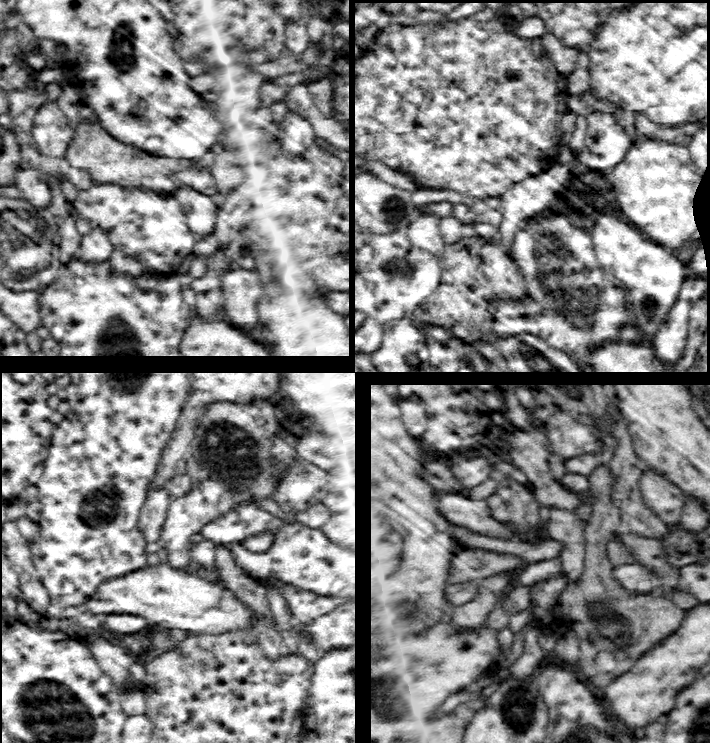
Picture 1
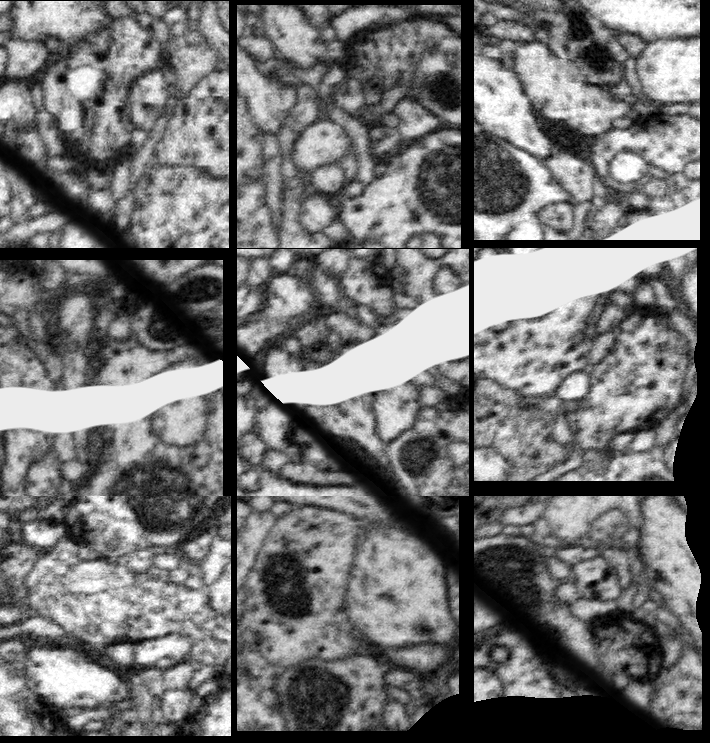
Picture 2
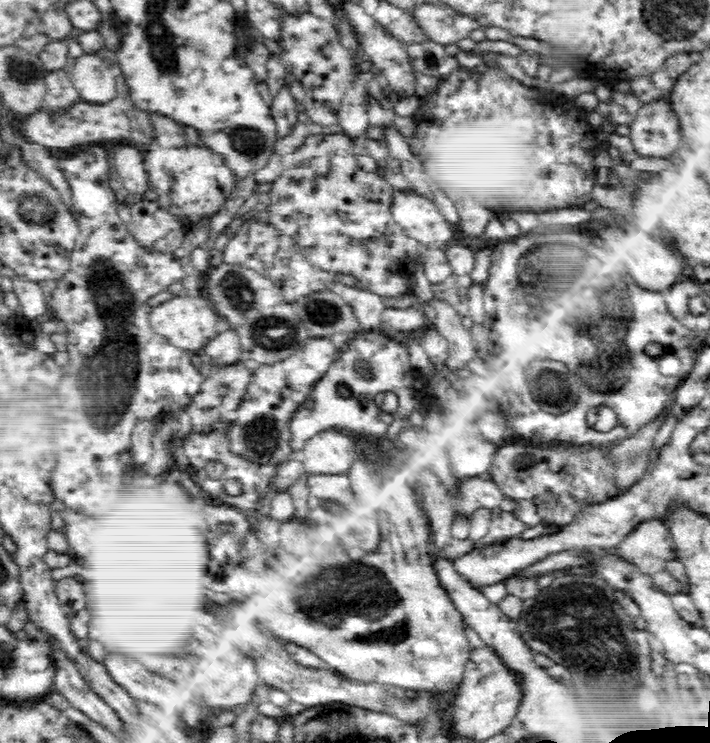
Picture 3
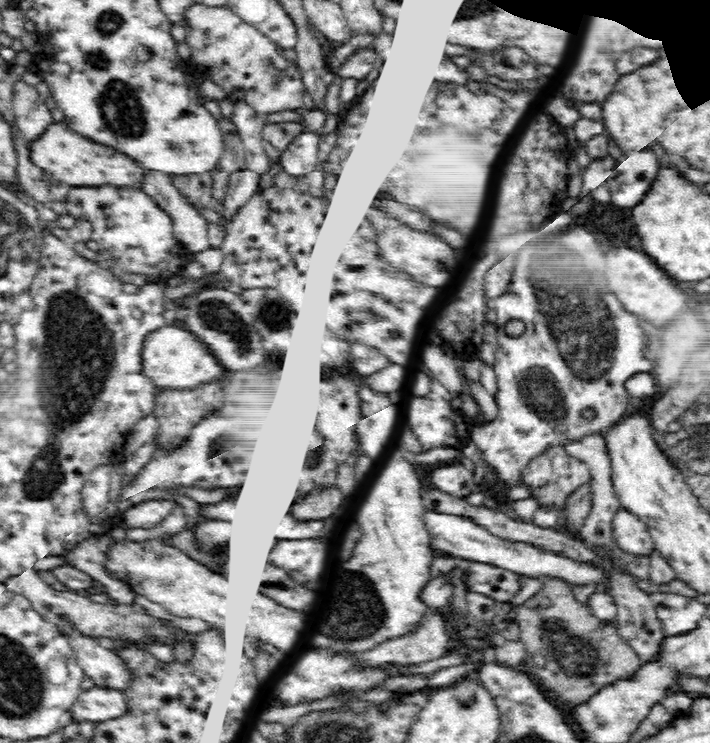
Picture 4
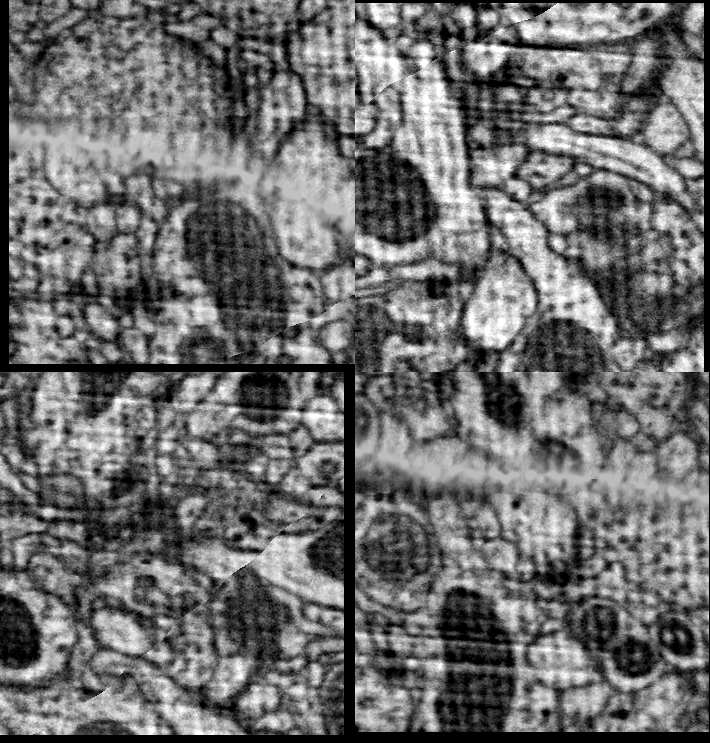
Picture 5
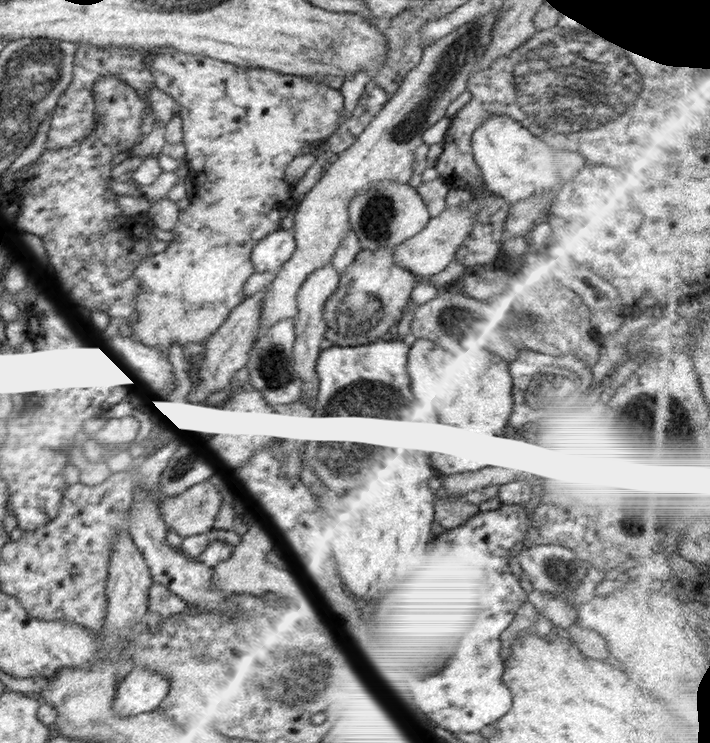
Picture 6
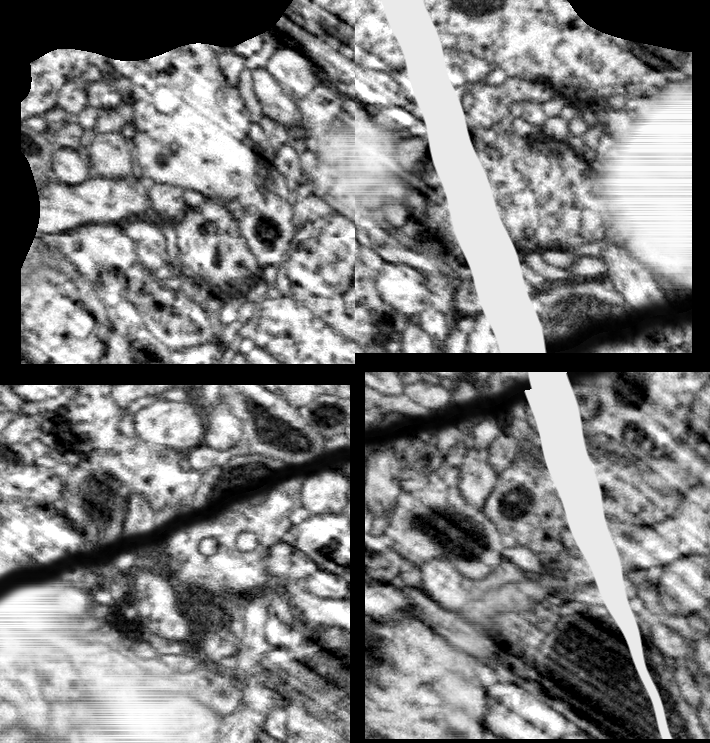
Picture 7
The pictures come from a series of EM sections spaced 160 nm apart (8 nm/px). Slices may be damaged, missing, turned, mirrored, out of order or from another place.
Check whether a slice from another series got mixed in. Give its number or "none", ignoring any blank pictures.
6

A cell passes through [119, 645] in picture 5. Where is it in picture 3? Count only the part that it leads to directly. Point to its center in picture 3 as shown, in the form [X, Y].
[143, 686]

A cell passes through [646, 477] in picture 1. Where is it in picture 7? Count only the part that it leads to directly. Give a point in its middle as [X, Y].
[688, 584]

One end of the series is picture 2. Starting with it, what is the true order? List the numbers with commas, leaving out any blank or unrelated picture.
2, 7, 3, 5, 4, 1

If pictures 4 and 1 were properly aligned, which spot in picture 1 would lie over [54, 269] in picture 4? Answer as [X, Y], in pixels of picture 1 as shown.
[77, 265]

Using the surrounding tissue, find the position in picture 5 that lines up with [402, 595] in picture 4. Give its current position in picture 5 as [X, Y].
[442, 188]

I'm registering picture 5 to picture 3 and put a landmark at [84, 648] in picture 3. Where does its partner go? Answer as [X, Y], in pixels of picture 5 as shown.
[87, 610]

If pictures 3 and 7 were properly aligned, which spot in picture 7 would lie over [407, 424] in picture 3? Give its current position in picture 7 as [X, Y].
[418, 457]

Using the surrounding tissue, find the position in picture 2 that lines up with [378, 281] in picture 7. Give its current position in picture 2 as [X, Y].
[285, 150]

